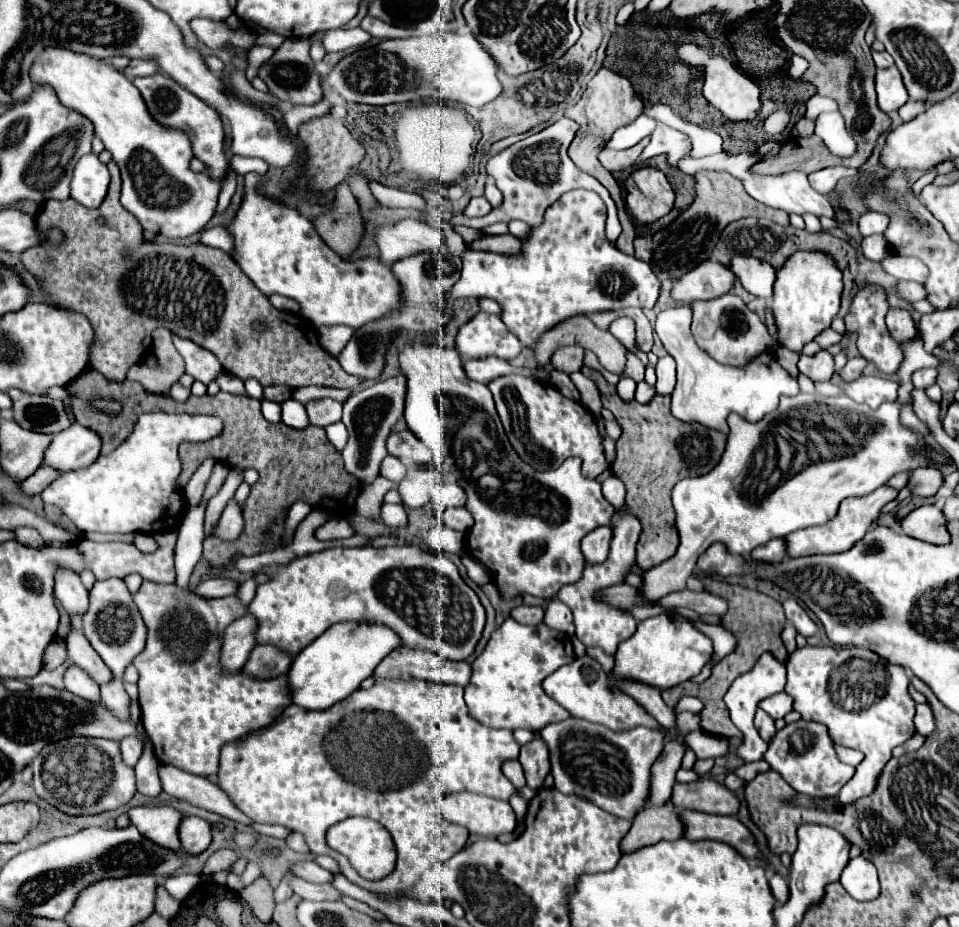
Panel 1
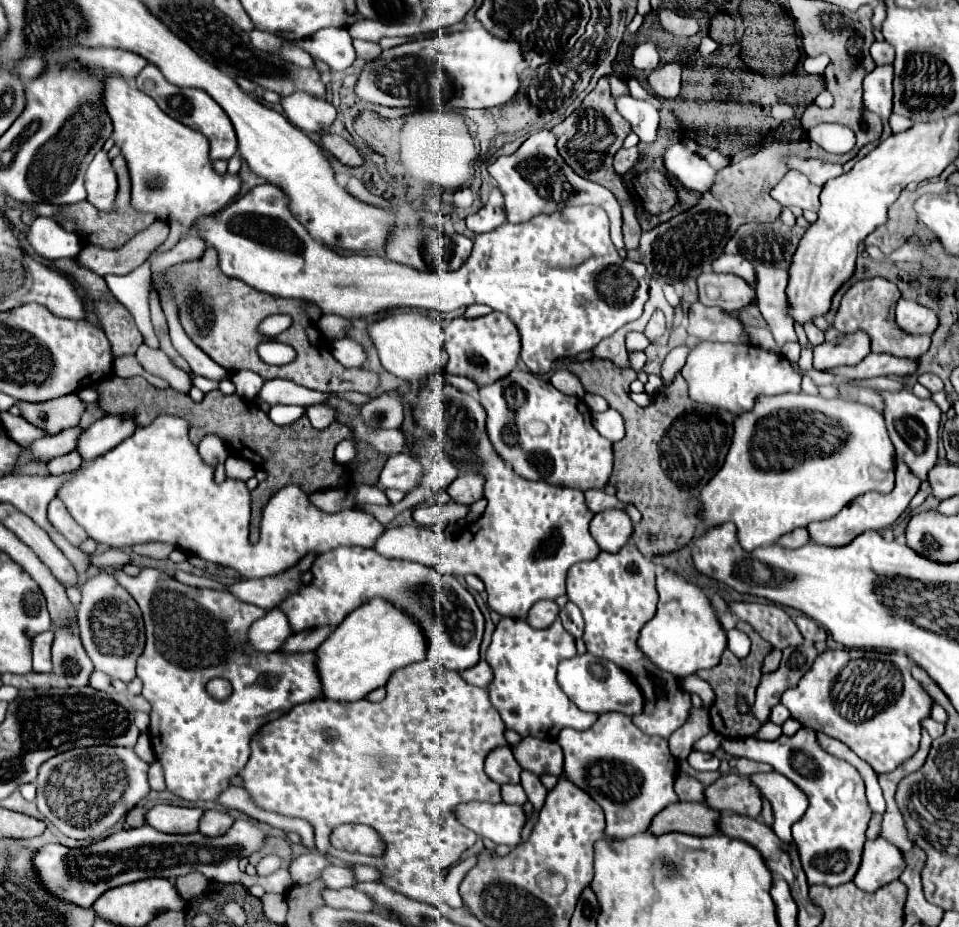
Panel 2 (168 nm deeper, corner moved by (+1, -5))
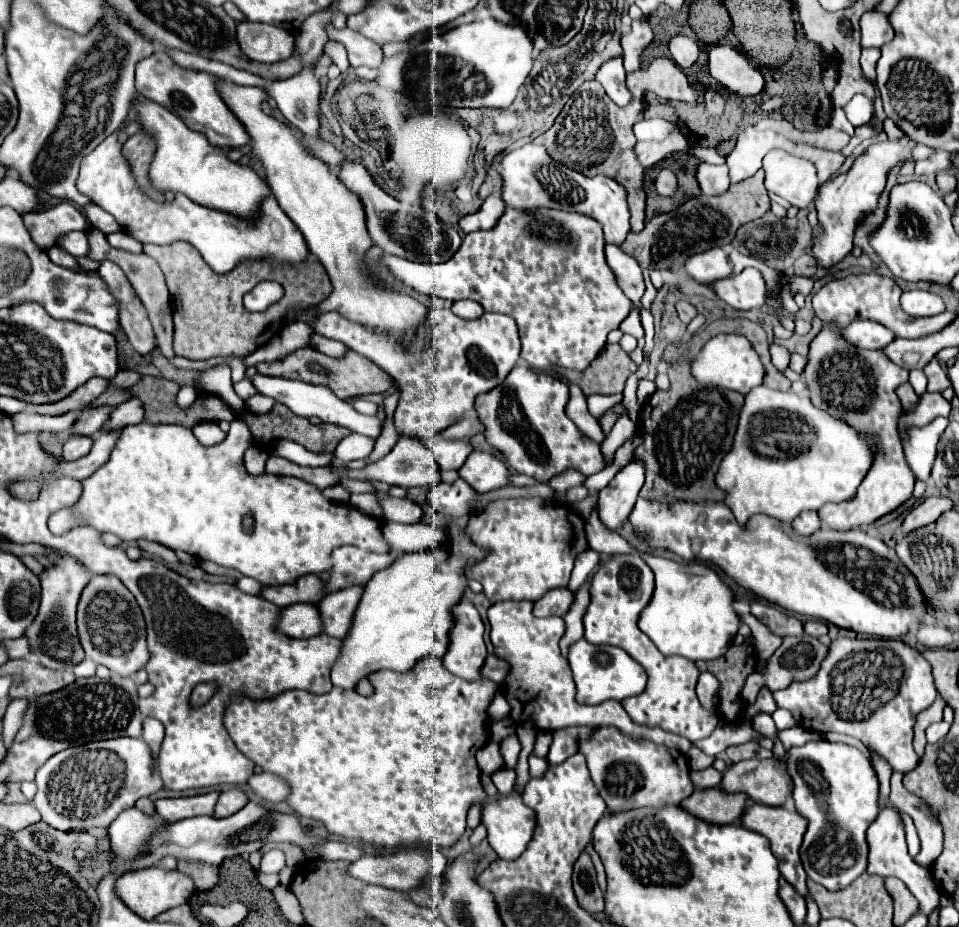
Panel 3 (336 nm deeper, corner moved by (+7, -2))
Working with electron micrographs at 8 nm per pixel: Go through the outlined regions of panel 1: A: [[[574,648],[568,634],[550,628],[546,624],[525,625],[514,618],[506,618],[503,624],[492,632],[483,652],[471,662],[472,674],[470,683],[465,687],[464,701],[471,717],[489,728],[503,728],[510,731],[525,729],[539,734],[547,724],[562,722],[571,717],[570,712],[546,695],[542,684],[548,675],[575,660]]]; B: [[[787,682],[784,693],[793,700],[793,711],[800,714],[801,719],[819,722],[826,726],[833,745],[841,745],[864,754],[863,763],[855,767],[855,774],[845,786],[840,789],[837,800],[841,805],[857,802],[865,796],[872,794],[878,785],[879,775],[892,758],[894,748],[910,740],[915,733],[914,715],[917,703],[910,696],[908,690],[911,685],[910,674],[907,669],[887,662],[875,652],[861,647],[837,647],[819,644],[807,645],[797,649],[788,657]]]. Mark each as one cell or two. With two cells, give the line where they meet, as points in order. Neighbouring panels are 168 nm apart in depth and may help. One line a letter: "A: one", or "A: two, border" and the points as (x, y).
A: one
B: one

